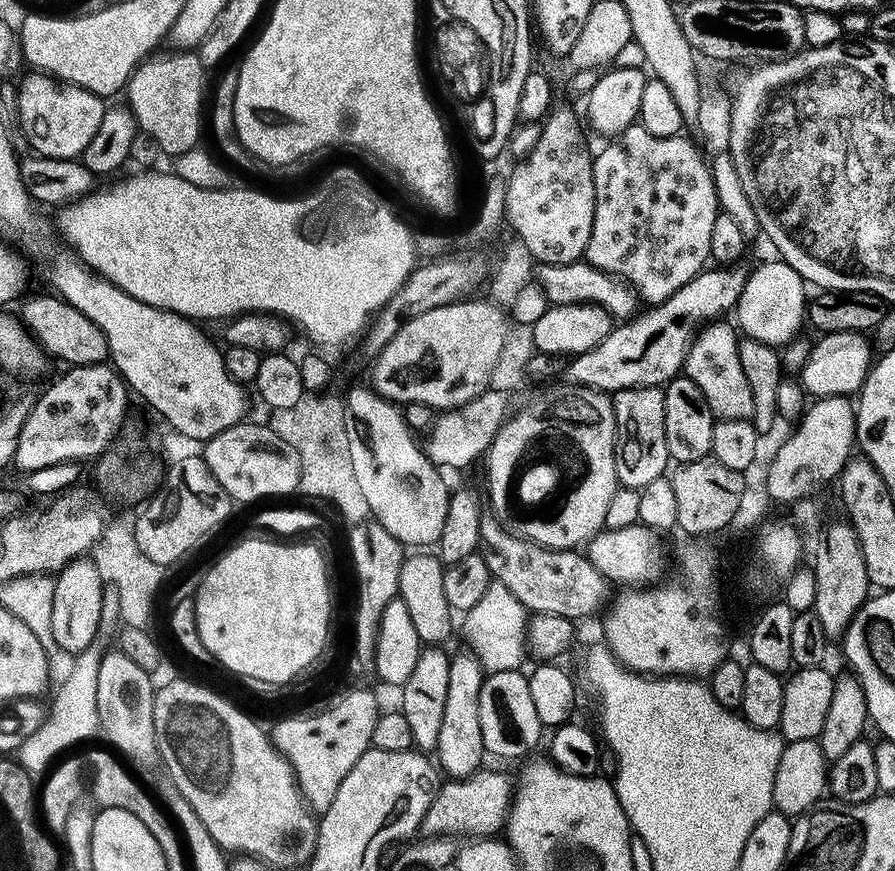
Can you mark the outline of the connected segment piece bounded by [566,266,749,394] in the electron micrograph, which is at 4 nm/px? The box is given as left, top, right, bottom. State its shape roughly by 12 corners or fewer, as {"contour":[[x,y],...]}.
{"contour":[[699,272],[617,323],[566,376],[597,392],[681,375],[701,326],[731,313],[749,273]]}

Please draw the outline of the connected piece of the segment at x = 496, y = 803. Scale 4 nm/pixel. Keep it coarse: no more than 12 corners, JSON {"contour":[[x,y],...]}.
{"contour":[[479,770],[438,792],[432,834],[484,838],[505,827],[514,784]]}

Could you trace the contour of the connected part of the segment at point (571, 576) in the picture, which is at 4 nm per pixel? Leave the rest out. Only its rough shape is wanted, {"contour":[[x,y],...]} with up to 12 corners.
{"contour":[[496,528],[488,571],[529,613],[573,622],[609,581],[570,548]]}

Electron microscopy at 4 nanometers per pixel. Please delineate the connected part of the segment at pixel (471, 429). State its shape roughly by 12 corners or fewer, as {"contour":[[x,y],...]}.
{"contour":[[485,390],[439,413],[428,459],[468,468],[496,440],[508,408]]}

